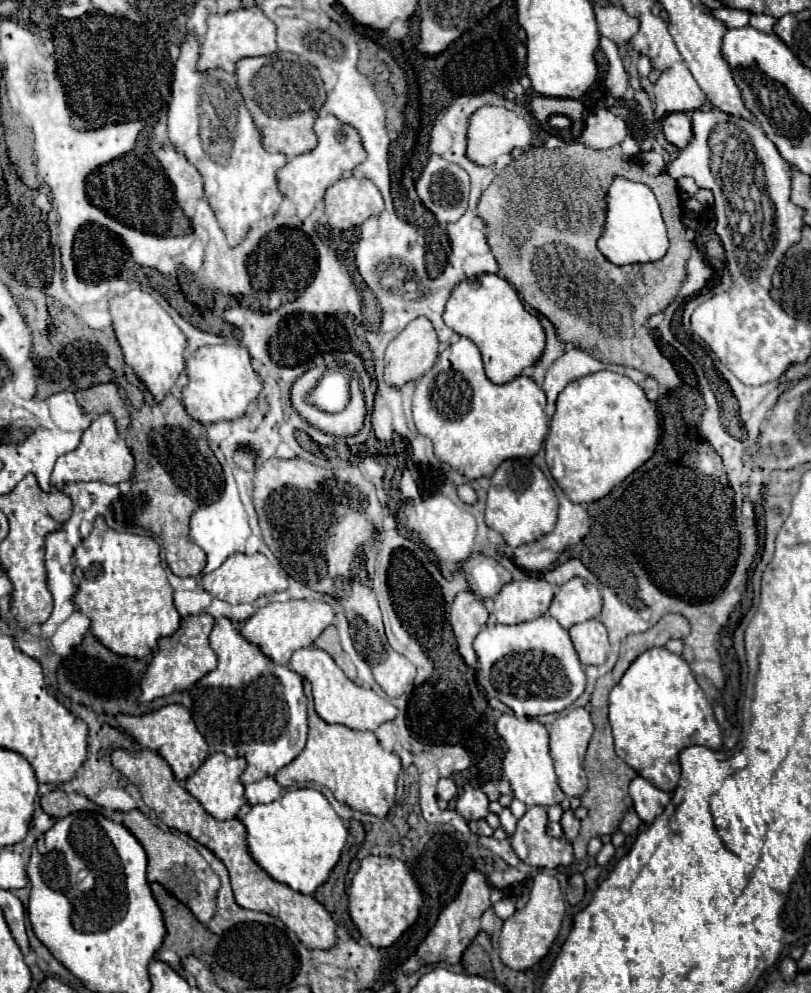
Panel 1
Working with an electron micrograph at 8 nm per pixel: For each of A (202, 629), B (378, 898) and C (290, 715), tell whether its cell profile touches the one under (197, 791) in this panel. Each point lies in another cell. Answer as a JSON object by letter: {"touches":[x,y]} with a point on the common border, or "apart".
{"A":"apart","B":"apart","C":{"touches":[235,756]}}

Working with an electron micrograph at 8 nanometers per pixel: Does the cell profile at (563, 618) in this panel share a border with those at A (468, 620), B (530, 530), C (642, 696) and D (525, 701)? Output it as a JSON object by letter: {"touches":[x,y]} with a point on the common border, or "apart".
{"A":"apart","B":"apart","C":"apart","D":{"touches":[557,621]}}

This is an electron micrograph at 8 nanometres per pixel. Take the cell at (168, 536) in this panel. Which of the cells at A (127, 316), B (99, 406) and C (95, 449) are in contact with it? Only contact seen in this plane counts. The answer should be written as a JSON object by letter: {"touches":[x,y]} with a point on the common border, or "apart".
{"A":{"touches":[145,386]},"B":{"touches":[126,408]},"C":{"touches":[131,455]}}

